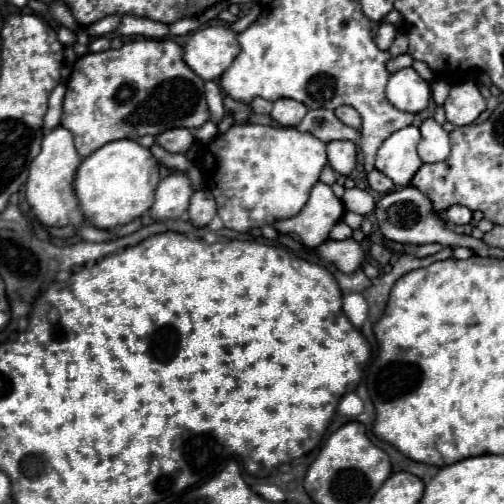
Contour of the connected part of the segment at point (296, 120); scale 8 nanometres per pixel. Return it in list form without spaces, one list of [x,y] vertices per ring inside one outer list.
[[[280,98],[274,102],[274,108],[270,116],[280,124],[280,126],[298,126],[304,118],[308,108],[292,98]]]

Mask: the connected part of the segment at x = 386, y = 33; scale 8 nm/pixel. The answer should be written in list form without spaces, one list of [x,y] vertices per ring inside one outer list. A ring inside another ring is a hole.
[[[382,22],[380,28],[378,28],[378,32],[376,32],[376,44],[378,44],[378,48],[380,50],[388,50],[390,44],[394,42],[394,38],[396,38],[396,26],[392,26],[388,22]]]

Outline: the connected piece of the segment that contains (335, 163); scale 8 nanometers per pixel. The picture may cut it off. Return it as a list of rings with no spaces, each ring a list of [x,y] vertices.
[[[332,140],[328,142],[328,164],[338,172],[348,176],[356,166],[358,148],[352,140]]]

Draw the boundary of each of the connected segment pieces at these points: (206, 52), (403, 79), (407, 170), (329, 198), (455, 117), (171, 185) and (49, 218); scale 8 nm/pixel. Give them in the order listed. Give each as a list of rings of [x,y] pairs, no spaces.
[[[228,24],[196,30],[184,46],[186,64],[202,80],[218,80],[240,52],[238,32]]]
[[[404,68],[392,74],[386,86],[390,104],[404,112],[422,112],[430,100],[430,84],[418,76],[414,68]]]
[[[406,126],[394,132],[376,154],[376,168],[386,174],[396,186],[408,186],[422,166],[422,160],[416,154],[418,140],[420,130],[416,126]]]
[[[316,182],[306,206],[292,218],[276,220],[272,226],[278,232],[294,234],[304,246],[316,248],[328,240],[334,224],[344,216],[344,204],[334,196],[332,188],[324,182]]]
[[[464,80],[452,86],[444,102],[444,110],[448,122],[456,126],[466,126],[472,124],[486,110],[486,100],[472,80]]]
[[[174,172],[160,180],[156,188],[156,200],[150,208],[150,214],[154,220],[168,220],[168,218],[180,218],[188,210],[188,202],[192,196],[192,184],[188,174]]]
[[[56,126],[42,140],[42,150],[30,164],[30,174],[26,180],[26,202],[36,214],[38,222],[44,226],[68,226],[68,216],[78,208],[74,194],[74,176],[80,166],[80,156],[74,148],[72,132],[64,126]]]

